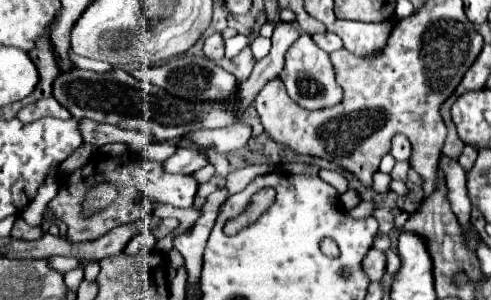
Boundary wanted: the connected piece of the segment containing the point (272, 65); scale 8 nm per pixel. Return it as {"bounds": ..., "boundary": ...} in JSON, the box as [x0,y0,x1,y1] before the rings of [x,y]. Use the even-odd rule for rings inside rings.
{"bounds":[54,22,298,142],"boundary":[[[282,22],[274,34],[272,34],[272,50],[270,54],[254,64],[252,76],[238,84],[234,100],[186,100],[178,98],[158,86],[152,86],[148,82],[136,80],[132,74],[124,70],[110,70],[104,74],[90,72],[90,70],[70,70],[56,78],[54,82],[54,98],[72,112],[74,118],[90,118],[102,124],[114,124],[126,130],[150,130],[156,136],[156,142],[168,142],[178,140],[188,132],[194,130],[214,130],[214,128],[226,128],[230,124],[236,124],[240,120],[240,114],[254,102],[260,88],[276,78],[280,74],[280,68],[284,64],[284,52],[294,44],[298,38],[298,30],[292,28],[288,22]]]}

